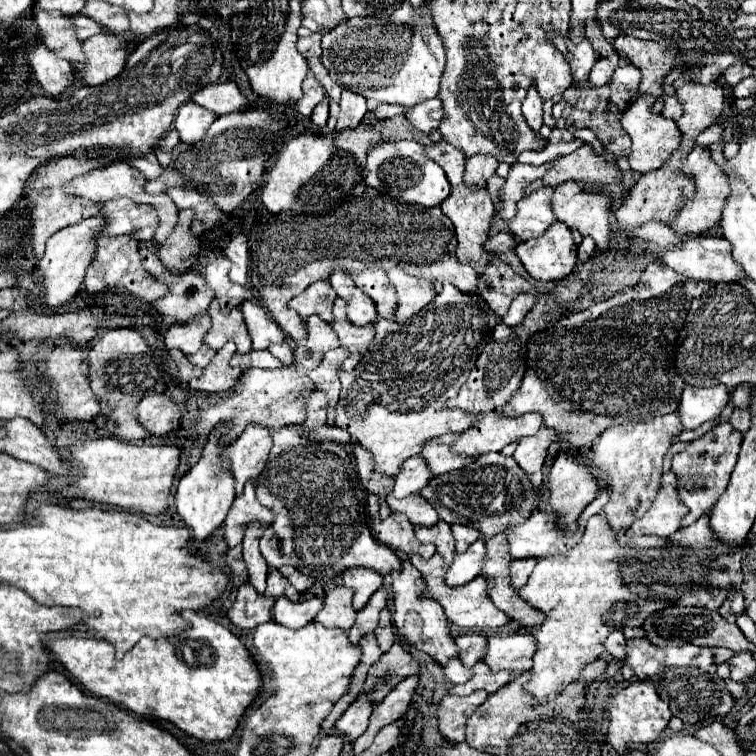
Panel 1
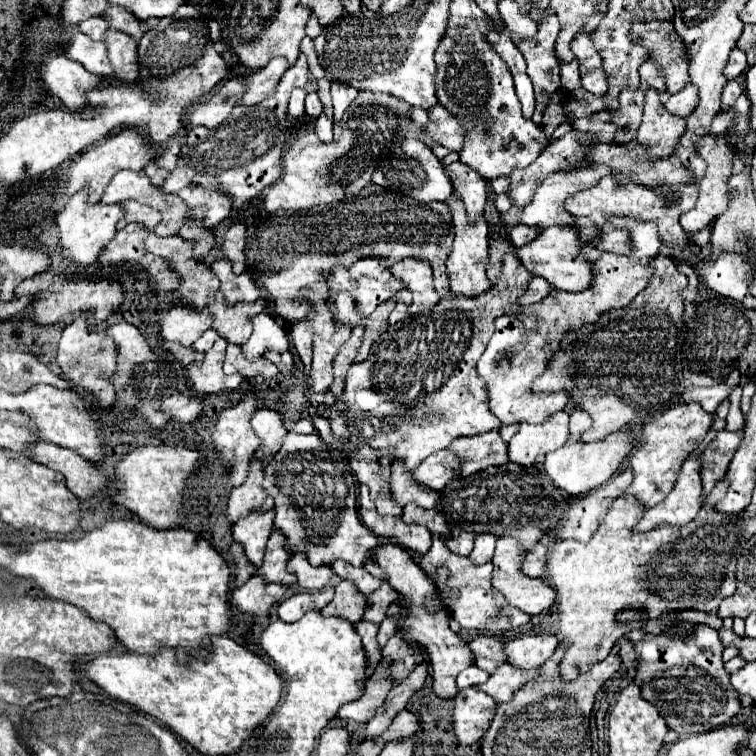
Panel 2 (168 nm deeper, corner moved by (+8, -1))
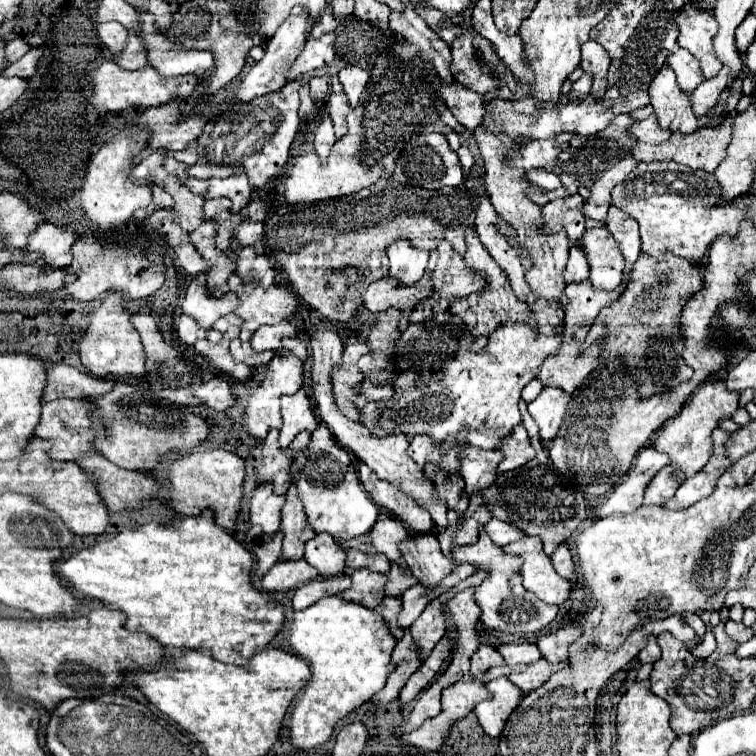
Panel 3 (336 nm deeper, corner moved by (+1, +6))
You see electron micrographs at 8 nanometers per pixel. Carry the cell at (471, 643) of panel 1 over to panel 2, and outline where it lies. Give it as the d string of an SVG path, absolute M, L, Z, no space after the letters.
M474 636L468 640L468 644L474 654L474 666L486 672L492 672L506 662L506 656L502 654L502 642L492 636Z

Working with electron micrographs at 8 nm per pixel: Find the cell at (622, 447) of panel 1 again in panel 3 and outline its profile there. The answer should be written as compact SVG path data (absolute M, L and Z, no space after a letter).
M711 381L701 385L699 391L695 391L691 399L683 405L683 411L673 419L669 419L657 431L653 445L657 447L657 451L663 451L671 457L671 465L675 465L675 477L679 481L685 481L703 469L703 465L709 461L713 453L711 433L719 427L721 421L731 419L737 409L739 409L739 393L731 393L723 381Z

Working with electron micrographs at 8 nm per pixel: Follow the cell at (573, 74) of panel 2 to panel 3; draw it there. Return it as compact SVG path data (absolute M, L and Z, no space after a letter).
M583 73L583 75L573 83L573 87L571 87L571 91L569 91L567 99L581 101L581 99L585 99L585 97L589 95L589 89L591 89L591 75Z

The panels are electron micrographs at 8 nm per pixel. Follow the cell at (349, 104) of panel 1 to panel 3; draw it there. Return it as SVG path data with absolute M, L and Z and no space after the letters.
M349 65L349 67L343 67L339 71L339 81L345 87L345 95L347 95L349 103L351 103L351 107L355 107L361 93L363 93L363 89L365 89L365 83L369 81L369 71L365 71L363 67Z

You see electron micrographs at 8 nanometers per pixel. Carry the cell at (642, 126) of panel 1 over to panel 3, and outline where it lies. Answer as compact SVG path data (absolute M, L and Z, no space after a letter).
M663 67L657 73L649 87L649 97L663 129L681 133L697 131L699 125L691 107L691 97L679 89L671 67Z

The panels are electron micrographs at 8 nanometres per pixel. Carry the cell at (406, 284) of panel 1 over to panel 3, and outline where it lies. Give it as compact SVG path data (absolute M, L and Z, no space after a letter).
M441 241L437 251L439 251L437 269L433 271L431 277L435 283L435 291L441 295L441 301L437 303L435 311L445 313L457 299L463 299L465 295L471 295L473 291L485 287L487 279L485 275L481 275L481 271L465 267L463 255L453 251L453 247L447 241Z

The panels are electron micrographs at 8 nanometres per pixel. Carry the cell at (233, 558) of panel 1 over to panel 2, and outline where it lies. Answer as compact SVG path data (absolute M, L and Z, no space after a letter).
M232 544L230 546L230 554L232 554L232 558L234 558L234 586L238 588L238 586L242 586L256 570L254 570L254 566L248 562L248 558L244 556L244 550L242 550L242 546L240 544Z

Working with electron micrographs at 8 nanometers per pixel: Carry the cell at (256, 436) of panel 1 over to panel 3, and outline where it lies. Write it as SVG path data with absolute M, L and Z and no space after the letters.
M301 389L295 395L283 395L281 397L281 415L283 415L283 427L279 443L281 447L289 447L293 437L301 431L315 431L319 427L311 399L307 397L305 389Z

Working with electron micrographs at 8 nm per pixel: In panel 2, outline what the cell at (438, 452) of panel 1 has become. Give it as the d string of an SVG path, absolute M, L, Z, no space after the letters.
M498 430L456 438L448 448L460 458L458 476L470 476L486 466L502 466L508 462L506 442L500 438Z

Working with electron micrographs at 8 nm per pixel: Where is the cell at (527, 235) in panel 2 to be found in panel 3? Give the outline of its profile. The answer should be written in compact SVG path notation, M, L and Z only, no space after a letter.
M571 195L567 199L555 199L543 207L545 229L557 233L565 229L571 243L577 243L585 231L585 215L581 215L585 199L581 195Z

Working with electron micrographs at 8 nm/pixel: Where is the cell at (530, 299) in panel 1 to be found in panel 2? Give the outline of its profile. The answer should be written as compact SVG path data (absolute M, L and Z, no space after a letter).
M534 276L534 278L530 280L530 284L528 284L526 292L524 292L524 294L520 294L520 296L516 298L516 304L518 304L518 306L524 306L524 304L540 302L540 300L542 300L542 296L546 296L550 290L552 290L552 288L550 288L550 284L548 284L546 280L542 280L542 278Z

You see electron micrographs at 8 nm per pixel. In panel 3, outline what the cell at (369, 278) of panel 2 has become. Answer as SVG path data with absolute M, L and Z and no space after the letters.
M403 239L391 243L387 255L391 261L389 277L395 277L403 285L417 283L425 273L429 261L429 251L421 251Z

